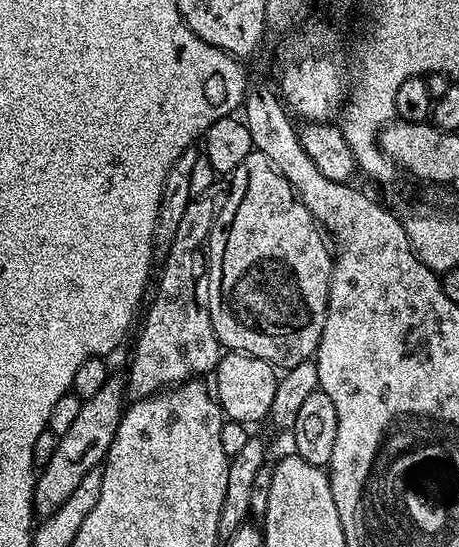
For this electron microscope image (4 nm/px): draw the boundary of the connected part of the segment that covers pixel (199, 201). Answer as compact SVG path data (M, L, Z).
M214 184L207 192L192 195L184 215L180 218L179 228L170 244L169 251L160 263L161 275L156 275L155 289L148 299L149 311L145 314L145 323L137 334L137 343L133 346L133 359L129 362L127 373L127 394L130 399L150 398L166 388L172 388L180 383L205 376L208 372L216 371L217 361L221 359L223 347L215 336L215 328L209 315L209 276L207 273L207 243L209 233L215 224L218 212L227 201L227 194L220 190L220 185Z

